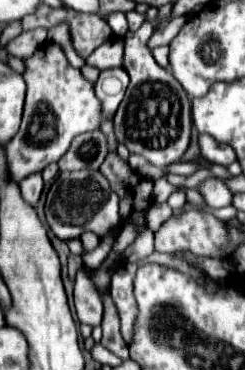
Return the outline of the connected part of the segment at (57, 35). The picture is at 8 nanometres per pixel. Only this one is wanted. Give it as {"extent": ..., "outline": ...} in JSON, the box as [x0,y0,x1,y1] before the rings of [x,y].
{"extent":[49,25,85,69],"outline":[[[55,25],[55,29],[49,29],[49,41],[59,43],[59,45],[63,47],[63,51],[65,51],[65,55],[67,55],[67,59],[71,61],[73,67],[81,69],[81,67],[85,65],[85,59],[81,59],[81,57],[75,53],[73,45],[71,45],[71,37],[69,37],[67,25]]]}

